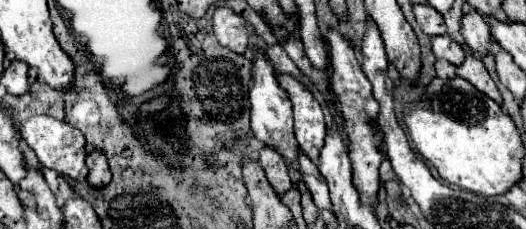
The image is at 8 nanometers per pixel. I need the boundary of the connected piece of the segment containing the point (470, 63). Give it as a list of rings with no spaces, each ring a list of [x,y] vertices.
[[[468,55],[468,57],[462,61],[462,65],[458,65],[456,73],[458,73],[462,79],[470,81],[478,91],[482,91],[484,95],[488,95],[488,97],[494,99],[496,103],[502,103],[502,97],[500,97],[494,81],[492,81],[492,77],[490,77],[490,73],[486,71],[484,63],[482,63],[478,57]]]

